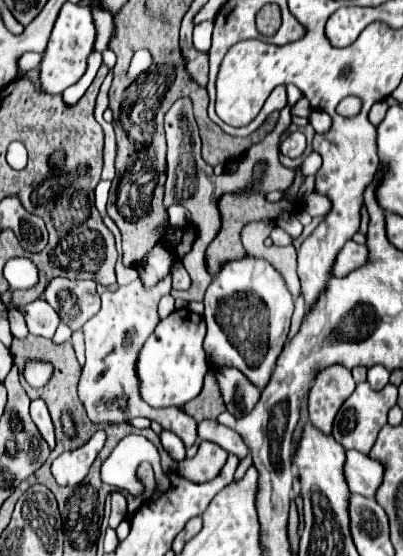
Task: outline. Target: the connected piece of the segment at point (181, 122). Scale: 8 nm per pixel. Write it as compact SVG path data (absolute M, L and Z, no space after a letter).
M176 104L166 112L164 118L164 128L166 128L166 140L168 140L168 168L166 168L166 184L164 184L164 208L170 208L172 204L180 202L180 198L188 198L188 211L191 212L191 224L198 230L198 239L193 247L184 258L182 264L188 270L191 279L190 290L186 292L172 292L174 298L182 298L186 302L202 302L206 288L212 282L212 276L206 272L206 264L204 264L204 252L208 248L208 244L214 240L214 236L218 234L220 228L220 216L216 210L216 204L220 200L220 196L224 192L242 192L242 188L246 188L246 182L250 180L253 174L254 166L258 162L266 162L266 178L262 182L264 192L272 192L272 190L282 190L288 184L292 184L294 180L294 170L284 168L278 162L278 146L280 146L280 136L286 132L286 128L290 126L290 108L286 106L280 112L280 120L276 124L276 128L258 144L250 146L250 150L240 158L240 166L236 174L222 174L222 176L214 176L212 174L212 166L208 166L202 156L200 156L200 136L198 136L198 126L194 122L192 114L176 114Z

